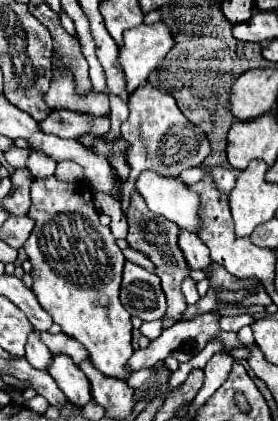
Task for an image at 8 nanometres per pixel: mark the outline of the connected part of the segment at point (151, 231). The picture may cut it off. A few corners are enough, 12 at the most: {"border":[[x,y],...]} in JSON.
{"border":[[137,193],[125,239],[153,261],[167,315],[181,317],[189,269],[179,225],[151,213]]}

